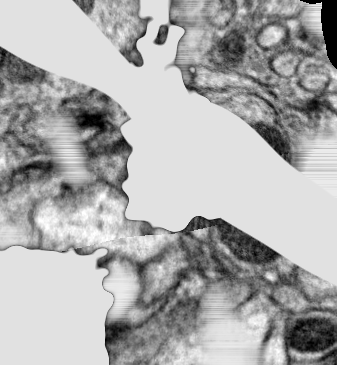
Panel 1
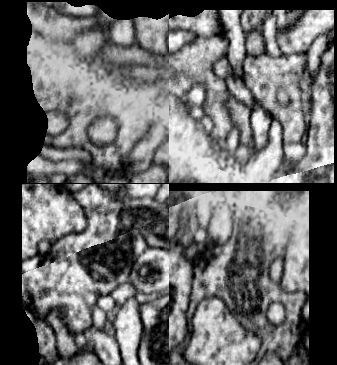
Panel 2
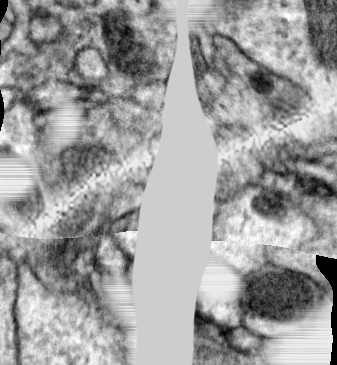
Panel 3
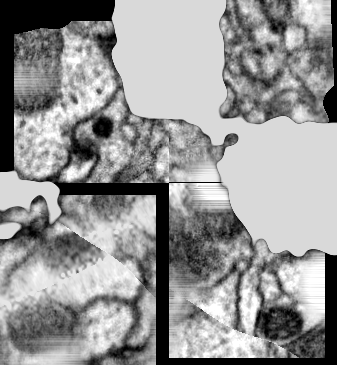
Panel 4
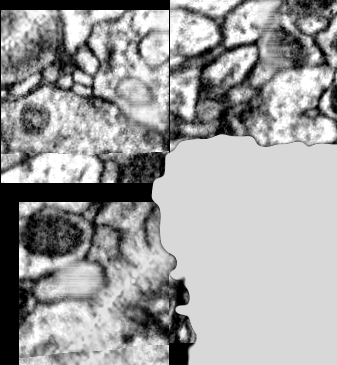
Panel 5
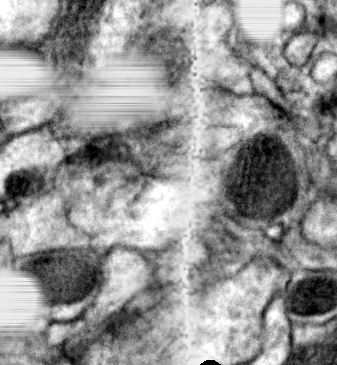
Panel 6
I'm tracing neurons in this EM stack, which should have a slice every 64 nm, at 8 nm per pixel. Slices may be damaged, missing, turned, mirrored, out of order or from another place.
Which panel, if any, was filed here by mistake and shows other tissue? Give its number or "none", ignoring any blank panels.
2

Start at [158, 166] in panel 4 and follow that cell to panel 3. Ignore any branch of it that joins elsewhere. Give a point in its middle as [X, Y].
[155, 95]

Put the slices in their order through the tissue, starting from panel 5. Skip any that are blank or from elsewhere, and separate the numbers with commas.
5, 6, 1, 3, 4

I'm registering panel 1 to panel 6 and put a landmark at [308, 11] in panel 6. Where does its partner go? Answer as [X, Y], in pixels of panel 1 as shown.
[290, 31]

